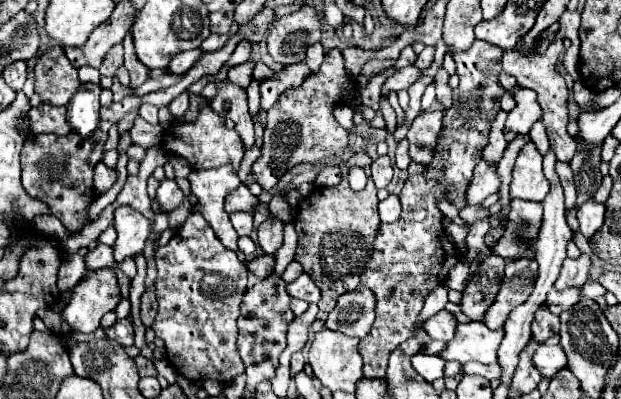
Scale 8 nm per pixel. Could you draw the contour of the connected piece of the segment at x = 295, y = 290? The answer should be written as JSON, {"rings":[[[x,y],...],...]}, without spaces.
{"rings":[[[305,272],[297,280],[287,284],[287,292],[289,292],[289,296],[301,298],[301,300],[307,300],[307,302],[319,302],[319,298],[321,298],[317,284]]]}

